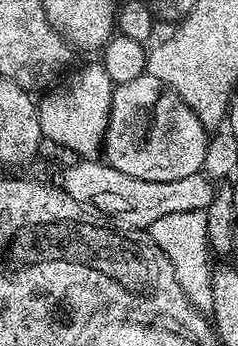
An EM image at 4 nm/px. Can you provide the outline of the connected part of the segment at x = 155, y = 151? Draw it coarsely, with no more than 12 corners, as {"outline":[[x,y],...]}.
{"outline":[[151,73],[114,87],[104,160],[132,179],[201,173],[203,118]]}

